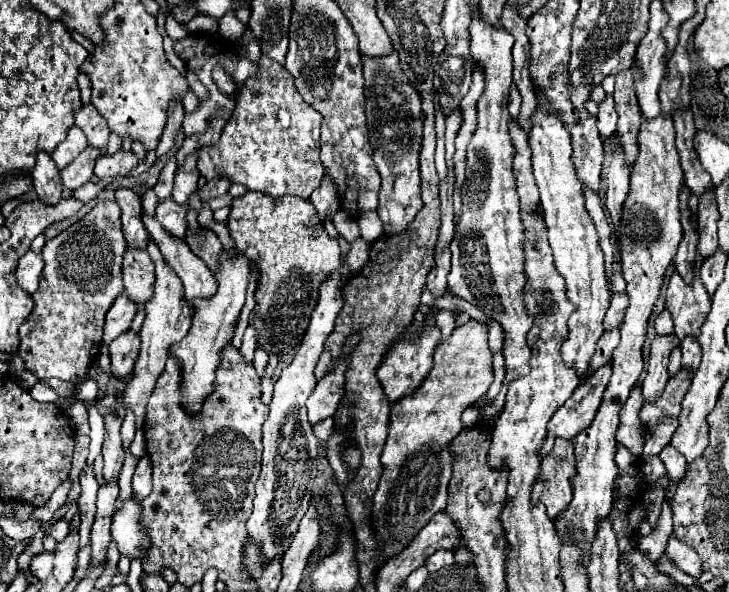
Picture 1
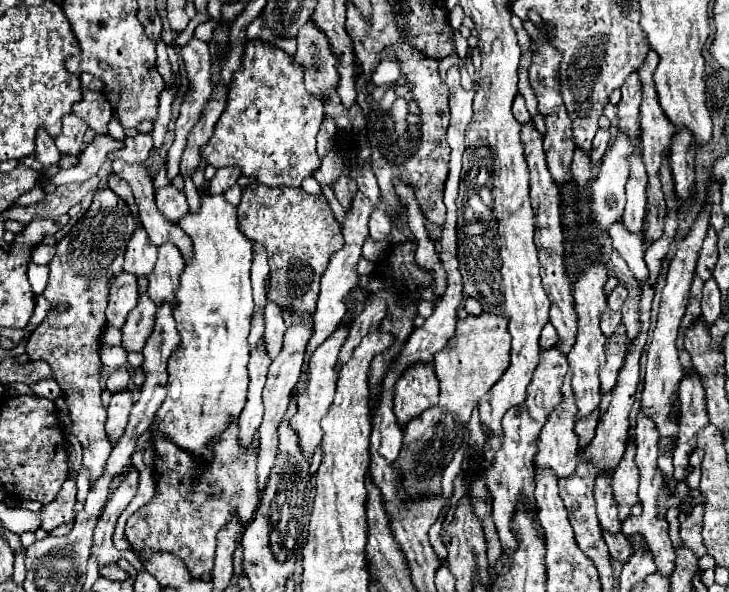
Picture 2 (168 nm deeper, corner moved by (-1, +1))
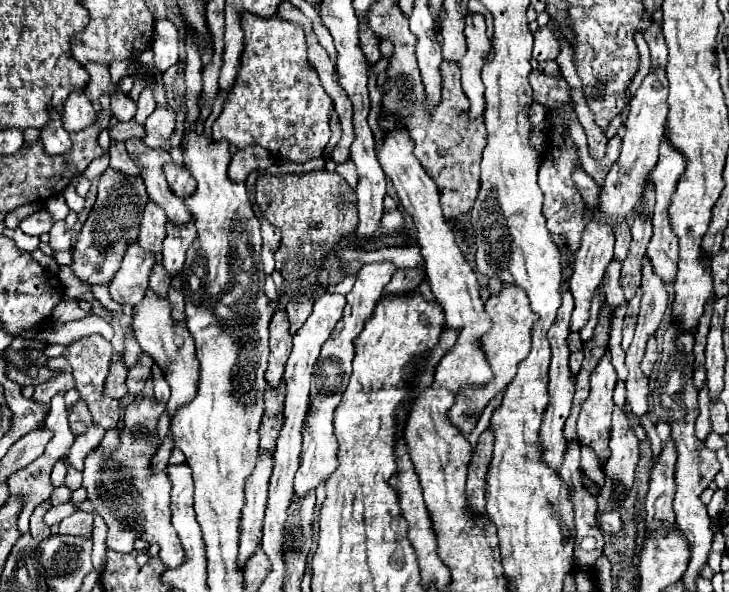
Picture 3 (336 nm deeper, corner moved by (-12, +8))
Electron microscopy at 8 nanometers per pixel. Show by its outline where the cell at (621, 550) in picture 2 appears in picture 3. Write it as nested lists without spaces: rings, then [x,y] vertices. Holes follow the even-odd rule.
[[[618,511],[604,513],[604,515],[600,517],[600,527],[602,527],[604,531],[612,533],[612,535],[620,533],[620,531],[622,531],[622,527],[624,527],[624,523],[622,523],[622,519],[620,519],[620,513],[618,513]]]

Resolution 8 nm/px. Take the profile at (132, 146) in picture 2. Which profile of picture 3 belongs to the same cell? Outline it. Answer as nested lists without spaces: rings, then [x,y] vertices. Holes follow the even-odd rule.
[[[156,109],[144,125],[146,135],[142,141],[152,149],[162,147],[174,131],[174,119],[176,119],[176,113],[172,109]]]

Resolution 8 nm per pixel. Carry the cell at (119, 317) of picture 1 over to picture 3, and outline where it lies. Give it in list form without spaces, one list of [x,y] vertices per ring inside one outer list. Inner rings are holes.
[[[132,243],[128,247],[120,271],[114,275],[110,283],[110,297],[120,305],[134,307],[140,303],[148,289],[148,277],[154,267],[154,255],[148,255],[146,251],[140,251],[138,243]]]

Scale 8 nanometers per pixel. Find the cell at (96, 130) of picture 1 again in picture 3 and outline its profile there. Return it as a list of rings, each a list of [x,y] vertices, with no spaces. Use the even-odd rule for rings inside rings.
[[[90,63],[86,67],[88,75],[90,75],[90,83],[86,87],[86,97],[92,103],[98,103],[98,99],[102,95],[114,95],[116,93],[116,85],[110,81],[110,73],[108,67],[100,65],[100,63]]]

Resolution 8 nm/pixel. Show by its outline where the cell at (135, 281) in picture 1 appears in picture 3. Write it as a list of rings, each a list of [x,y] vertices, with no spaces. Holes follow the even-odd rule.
[[[148,201],[148,207],[140,223],[138,245],[148,253],[158,253],[162,249],[164,235],[166,235],[166,215],[164,211],[160,211],[160,207],[156,207],[156,203]]]

